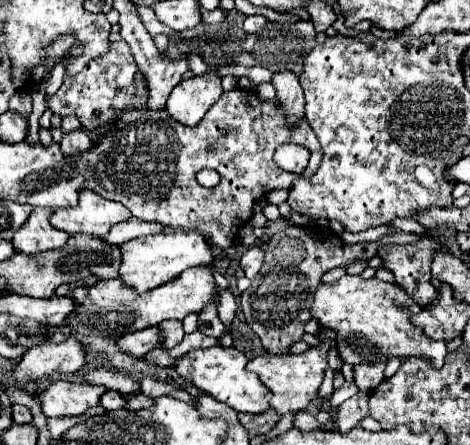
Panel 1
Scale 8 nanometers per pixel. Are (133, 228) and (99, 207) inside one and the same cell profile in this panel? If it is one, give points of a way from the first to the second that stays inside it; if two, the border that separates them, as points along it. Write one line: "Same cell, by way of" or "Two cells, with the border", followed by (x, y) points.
Two cells, with the border (99, 237), (102, 237), (104, 234), (107, 234), (110, 231), (110, 228), (112, 228), (112, 226), (118, 225), (118, 222), (129, 220), (132, 216)

